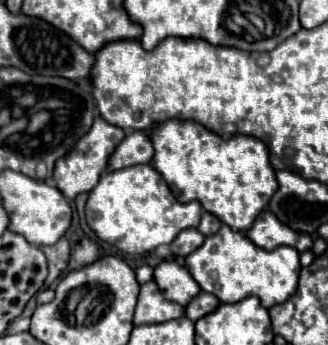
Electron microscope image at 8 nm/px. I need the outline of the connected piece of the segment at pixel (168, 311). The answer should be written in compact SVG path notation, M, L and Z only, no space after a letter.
M150 281L150 283L144 283L140 287L140 297L138 297L136 313L134 313L134 325L164 323L164 321L172 321L172 319L184 317L184 313L186 313L184 305L168 301L160 293L158 285L154 281Z

